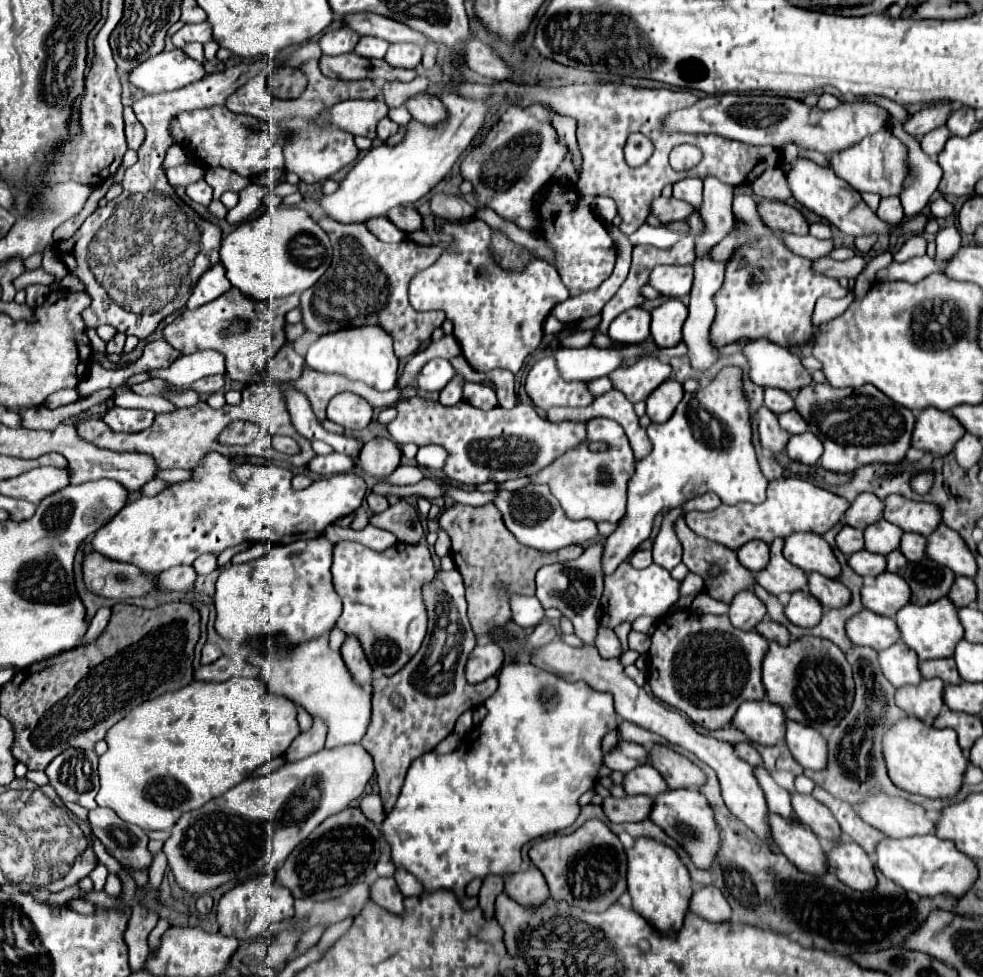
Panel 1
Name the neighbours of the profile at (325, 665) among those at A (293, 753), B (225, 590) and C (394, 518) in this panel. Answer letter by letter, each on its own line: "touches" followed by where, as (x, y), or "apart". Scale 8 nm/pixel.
A: touches (326, 725)
B: touches (292, 648)
C: apart

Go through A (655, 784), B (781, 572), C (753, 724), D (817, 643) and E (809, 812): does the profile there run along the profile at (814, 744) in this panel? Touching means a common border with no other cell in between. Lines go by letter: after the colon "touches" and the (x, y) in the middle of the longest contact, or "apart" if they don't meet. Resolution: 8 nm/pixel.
A: apart
B: apart
C: touches (784, 731)
D: touches (803, 723)
E: apart

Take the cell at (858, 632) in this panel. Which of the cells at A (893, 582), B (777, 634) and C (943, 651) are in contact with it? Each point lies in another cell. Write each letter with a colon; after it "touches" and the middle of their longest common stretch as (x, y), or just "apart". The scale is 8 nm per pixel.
A: touches (878, 613)
B: apart
C: touches (897, 628)

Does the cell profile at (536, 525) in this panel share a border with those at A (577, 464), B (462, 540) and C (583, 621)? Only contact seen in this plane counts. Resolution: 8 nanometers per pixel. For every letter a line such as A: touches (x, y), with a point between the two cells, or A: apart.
A: touches (560, 504)
B: touches (523, 543)
C: touches (591, 541)

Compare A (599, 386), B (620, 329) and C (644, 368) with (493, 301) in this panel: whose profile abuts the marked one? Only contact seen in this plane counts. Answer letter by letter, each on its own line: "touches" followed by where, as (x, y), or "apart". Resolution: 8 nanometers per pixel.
A: apart
B: apart
C: apart

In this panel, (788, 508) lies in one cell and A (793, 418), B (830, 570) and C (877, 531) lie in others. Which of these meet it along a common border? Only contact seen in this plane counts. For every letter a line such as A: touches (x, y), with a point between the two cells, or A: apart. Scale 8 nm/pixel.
A: apart
B: touches (803, 531)
C: apart

